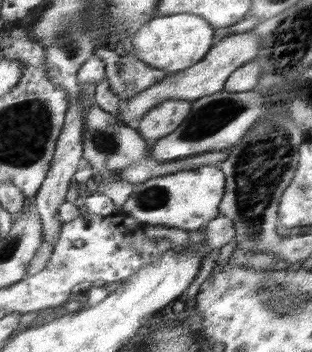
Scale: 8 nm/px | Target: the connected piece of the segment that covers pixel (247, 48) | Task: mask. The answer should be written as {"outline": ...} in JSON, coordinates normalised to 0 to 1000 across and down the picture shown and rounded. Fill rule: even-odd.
{"outline":[[[811,88],[718,105],[692,122],[692,131],[676,145],[663,148],[660,165],[628,179],[622,190],[599,193],[596,202],[545,207],[526,227],[490,239],[481,250],[462,256],[462,261],[436,267],[429,278],[404,284],[404,301],[381,307],[372,332],[378,332],[385,347],[397,349],[426,335],[458,332],[506,295],[548,281],[615,290],[715,259],[731,219],[760,193],[776,190],[779,182],[801,179],[814,170],[821,153],[827,153],[827,108],[830,102],[814,102]]]}

